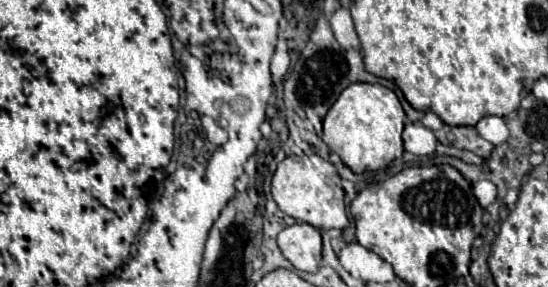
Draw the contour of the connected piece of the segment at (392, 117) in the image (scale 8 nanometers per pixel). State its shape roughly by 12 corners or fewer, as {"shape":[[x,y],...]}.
{"shape":[[348,85],[324,117],[324,143],[354,171],[402,157],[396,93]]}

